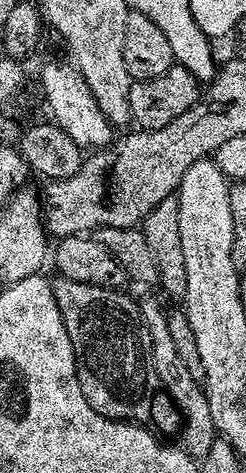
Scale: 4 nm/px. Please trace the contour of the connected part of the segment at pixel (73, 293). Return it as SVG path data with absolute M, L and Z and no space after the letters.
M59 278L54 281L53 287L69 342L73 342L77 382L89 406L93 406L97 414L108 416L111 420L126 420L129 424L138 424L167 438L171 438L174 432L176 435L181 428L179 407L171 401L171 396L163 389L163 383L155 373L155 364L149 351L149 337L143 327L143 318L139 315L139 304L131 301L126 291L85 282Z

